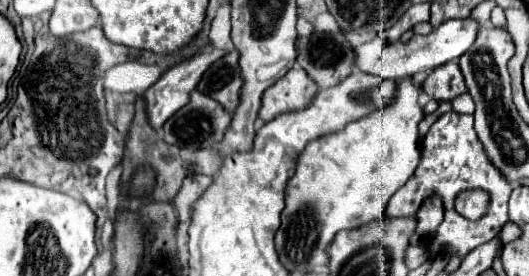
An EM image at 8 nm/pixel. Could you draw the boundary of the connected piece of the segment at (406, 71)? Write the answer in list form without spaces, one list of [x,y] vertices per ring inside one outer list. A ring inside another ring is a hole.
[[[469,16],[469,18],[461,18],[461,20],[447,20],[439,28],[435,28],[431,34],[413,36],[405,44],[403,42],[389,44],[389,42],[381,40],[381,36],[375,36],[373,40],[355,48],[355,54],[357,54],[355,66],[363,72],[381,76],[383,80],[397,80],[403,76],[413,76],[417,72],[423,72],[425,68],[437,68],[455,58],[461,58],[475,44],[477,32],[479,32],[479,22]]]

